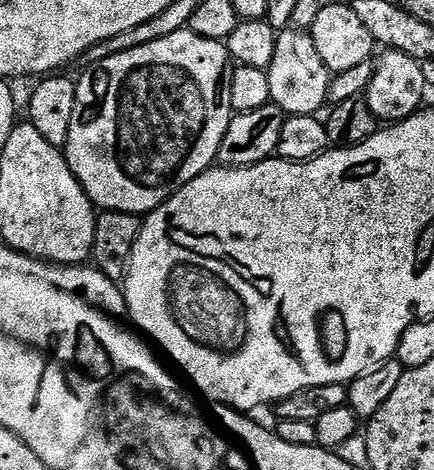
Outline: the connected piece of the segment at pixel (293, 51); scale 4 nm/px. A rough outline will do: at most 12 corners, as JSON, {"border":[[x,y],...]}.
{"border":[[280,31],[266,73],[288,116],[324,111],[332,73],[310,31]]}

